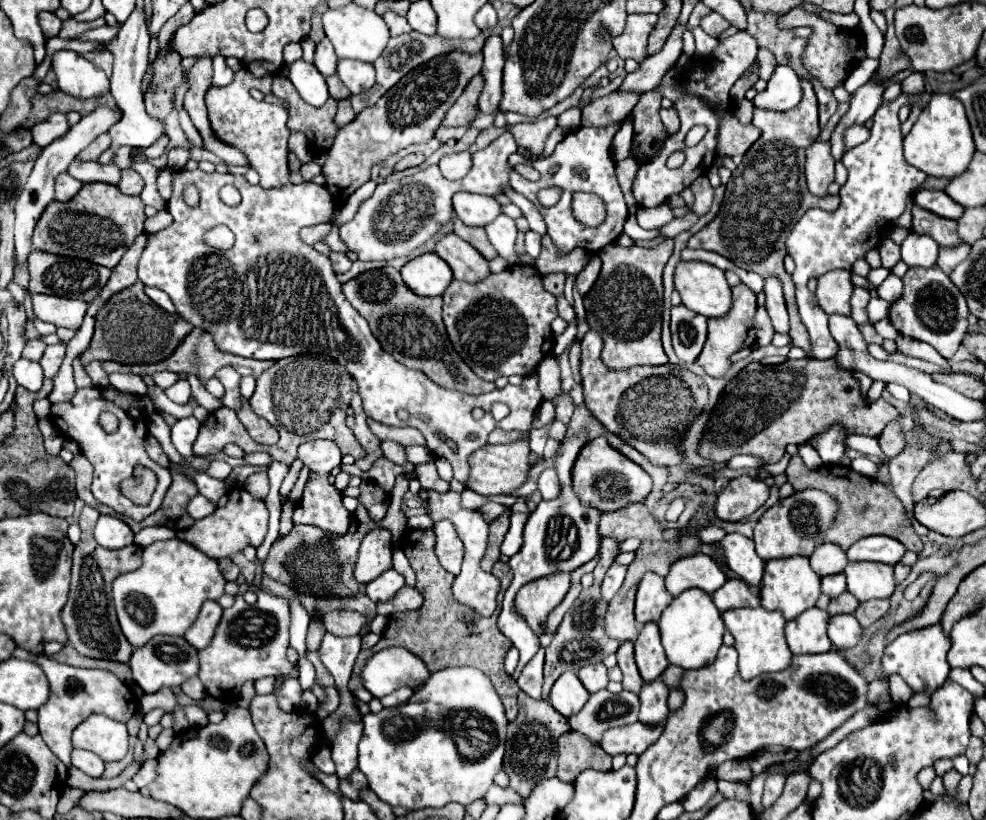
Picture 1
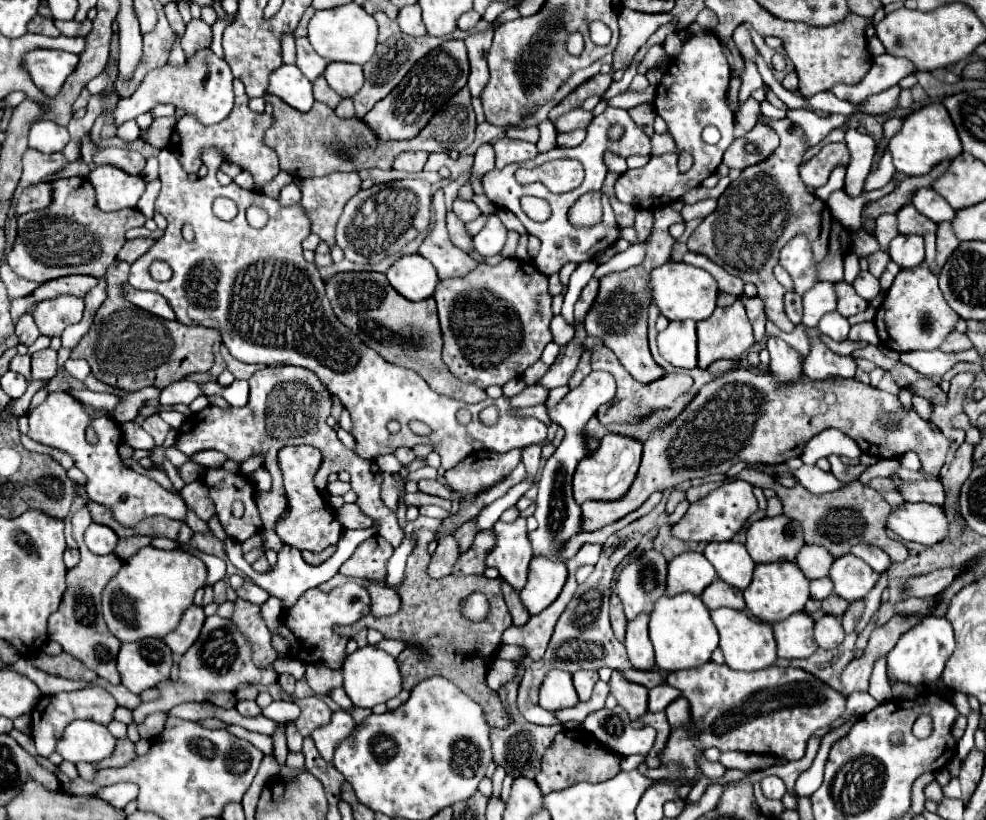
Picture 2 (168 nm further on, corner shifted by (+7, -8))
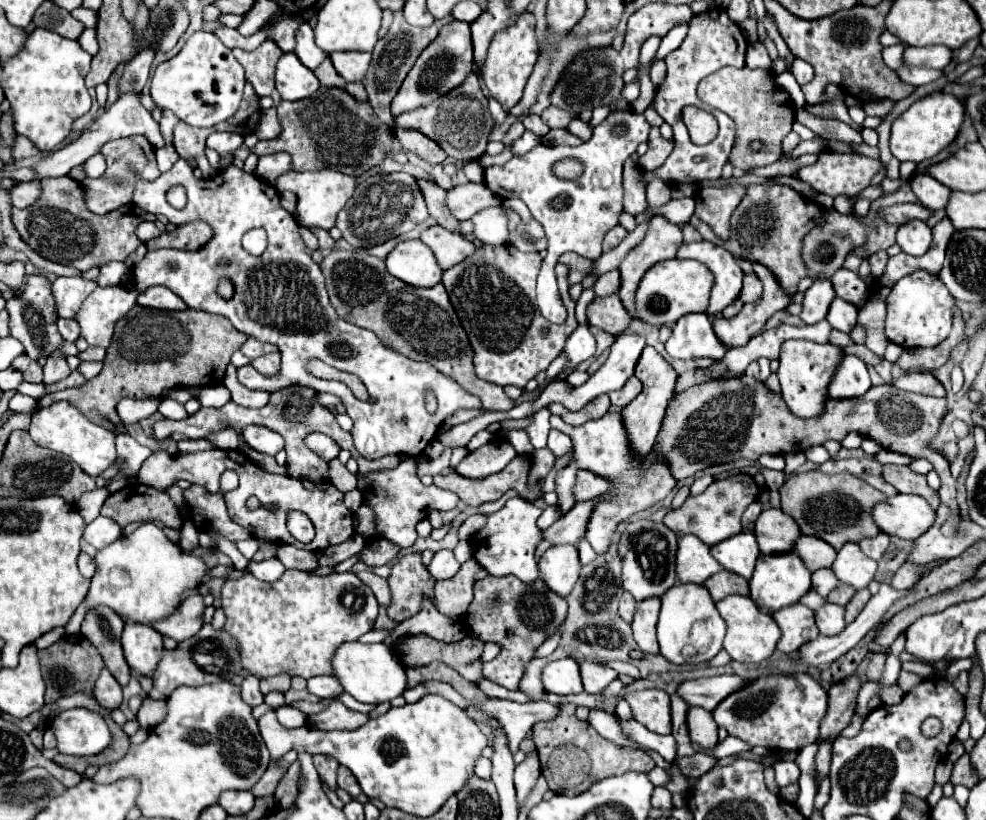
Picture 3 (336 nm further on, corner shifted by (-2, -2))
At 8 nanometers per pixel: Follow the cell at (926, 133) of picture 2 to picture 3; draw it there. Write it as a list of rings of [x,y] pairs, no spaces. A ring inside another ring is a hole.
[[[934,91],[918,101],[914,101],[894,123],[892,123],[892,137],[890,137],[890,151],[898,161],[914,161],[920,163],[924,159],[932,159],[944,147],[948,147],[962,125],[964,107],[962,103],[944,91]]]

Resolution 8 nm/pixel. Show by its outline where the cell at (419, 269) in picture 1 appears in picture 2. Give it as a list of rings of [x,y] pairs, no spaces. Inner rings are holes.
[[[405,255],[387,271],[389,283],[409,301],[433,297],[439,283],[435,267],[421,255]]]

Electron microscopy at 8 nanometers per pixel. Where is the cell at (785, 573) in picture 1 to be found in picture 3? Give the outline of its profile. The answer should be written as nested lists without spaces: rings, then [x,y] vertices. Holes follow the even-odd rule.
[[[792,551],[780,553],[780,555],[760,553],[748,585],[750,585],[750,599],[756,603],[756,607],[762,613],[772,615],[776,609],[782,609],[786,605],[794,605],[800,601],[800,597],[810,589],[810,571],[806,569],[806,565],[802,565],[802,559]]]

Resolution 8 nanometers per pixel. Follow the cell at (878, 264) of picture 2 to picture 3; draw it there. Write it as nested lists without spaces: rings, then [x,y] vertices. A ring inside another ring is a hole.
[[[878,251],[878,253],[874,253],[874,255],[870,255],[870,257],[868,257],[870,271],[872,271],[872,277],[880,277],[880,275],[884,273],[886,261],[888,261],[888,255],[886,255],[886,251]]]

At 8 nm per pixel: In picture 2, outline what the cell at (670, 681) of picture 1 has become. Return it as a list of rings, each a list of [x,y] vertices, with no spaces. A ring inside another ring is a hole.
[[[629,669],[629,671],[625,671],[625,677],[631,679],[631,681],[635,681],[635,683],[645,685],[647,689],[665,683],[665,677],[659,671],[637,671],[637,669]]]

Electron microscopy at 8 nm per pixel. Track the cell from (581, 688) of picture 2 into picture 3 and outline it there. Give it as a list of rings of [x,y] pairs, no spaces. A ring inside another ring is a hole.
[[[594,661],[580,663],[580,675],[582,675],[586,693],[600,693],[606,689],[606,685],[610,685],[610,681],[614,681],[618,677],[618,673],[614,669],[606,667],[602,663],[594,663]]]

